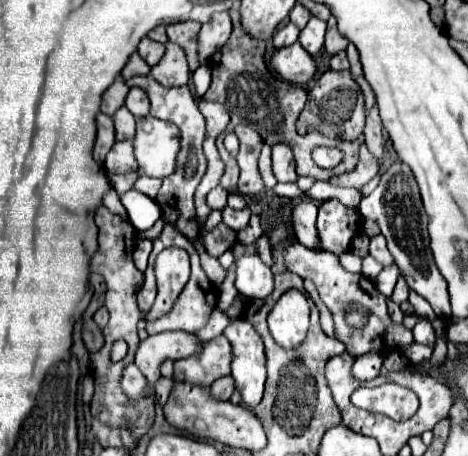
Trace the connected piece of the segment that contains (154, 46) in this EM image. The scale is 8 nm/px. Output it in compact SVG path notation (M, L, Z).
M142 38L142 42L138 44L138 54L150 64L150 66L156 66L162 58L162 52L164 52L164 44L158 44L150 38Z

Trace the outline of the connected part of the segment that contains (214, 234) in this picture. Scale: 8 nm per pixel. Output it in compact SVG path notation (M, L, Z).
M218 224L214 230L200 232L200 242L204 244L206 252L214 258L220 258L228 250L228 246L234 244L234 240L236 240L236 232L224 224Z

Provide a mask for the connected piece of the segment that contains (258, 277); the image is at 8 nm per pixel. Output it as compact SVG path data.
M256 254L236 260L236 290L246 298L266 298L272 292L272 270Z

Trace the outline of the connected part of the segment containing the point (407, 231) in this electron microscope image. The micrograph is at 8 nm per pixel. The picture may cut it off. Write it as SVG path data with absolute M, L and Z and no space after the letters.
M394 162L382 174L378 188L372 194L362 198L360 214L368 220L374 220L380 226L384 238L388 240L388 250L394 256L394 262L398 264L400 274L404 276L408 286L430 302L436 316L450 318L452 316L450 296L448 296L446 280L438 272L434 258L432 258L432 252L430 252L430 246L428 246L428 230L426 230L428 218L422 208L418 184L414 180L412 170L404 162Z

